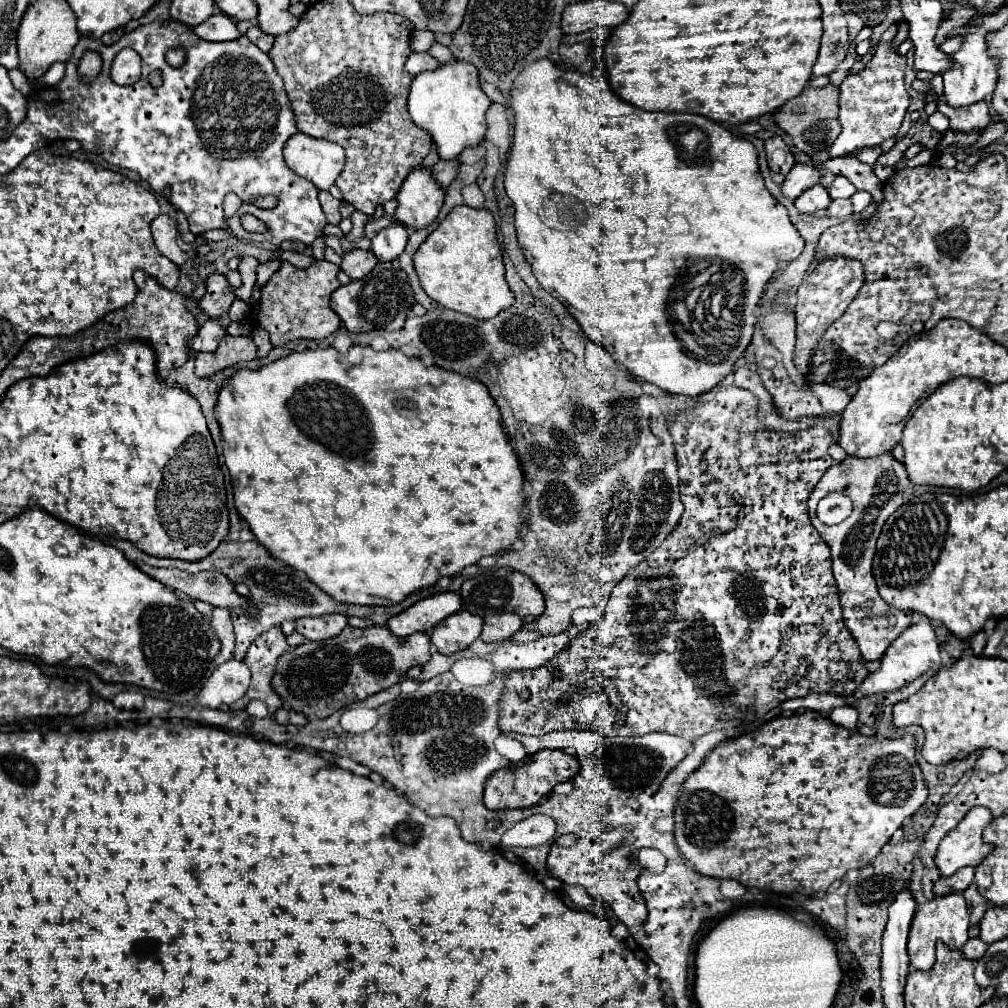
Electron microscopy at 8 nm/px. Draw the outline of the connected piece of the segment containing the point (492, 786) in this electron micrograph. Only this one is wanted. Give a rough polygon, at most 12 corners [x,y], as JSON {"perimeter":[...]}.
{"perimeter":[[542,749],[534,763],[496,771],[484,789],[488,809],[540,803],[578,775],[578,759]]}

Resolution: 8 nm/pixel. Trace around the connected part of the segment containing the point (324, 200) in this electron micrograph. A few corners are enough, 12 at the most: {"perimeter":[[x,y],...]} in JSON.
{"perimeter":[[320,191],[320,203],[328,223],[338,225],[340,201],[328,191]]}

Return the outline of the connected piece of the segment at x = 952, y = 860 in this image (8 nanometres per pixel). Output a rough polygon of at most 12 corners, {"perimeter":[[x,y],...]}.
{"perimeter":[[974,807],[940,841],[936,865],[942,877],[976,867],[994,849],[982,841],[992,821]]}

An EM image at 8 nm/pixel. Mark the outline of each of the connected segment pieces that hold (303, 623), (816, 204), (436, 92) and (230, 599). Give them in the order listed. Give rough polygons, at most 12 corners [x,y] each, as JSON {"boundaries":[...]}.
{"boundaries":[[[344,615],[296,619],[308,641],[324,641],[346,627]],[[822,185],[806,189],[796,201],[802,213],[816,213],[830,205]],[[466,61],[414,77],[408,113],[454,161],[492,101]],[[138,565],[150,577],[194,599],[254,611],[218,571],[192,575]]]}

